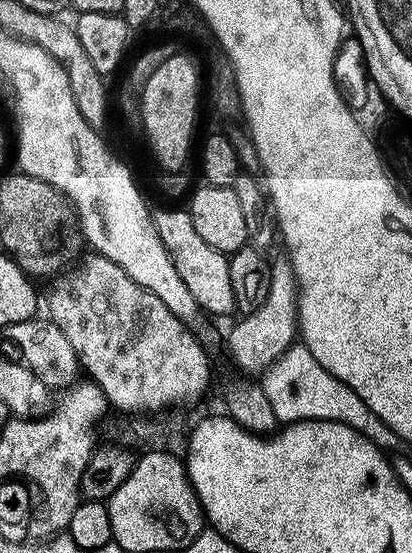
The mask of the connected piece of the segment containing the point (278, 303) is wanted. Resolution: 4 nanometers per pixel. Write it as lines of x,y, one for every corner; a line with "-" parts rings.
296,290
269,291
267,301
259,305
259,309
248,312
233,327
233,332
227,335
227,351
233,358
233,363
246,376
255,377
264,373
290,346
295,343
299,335
297,321
297,301
299,295

